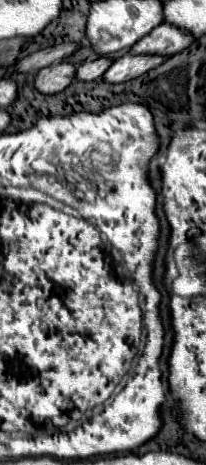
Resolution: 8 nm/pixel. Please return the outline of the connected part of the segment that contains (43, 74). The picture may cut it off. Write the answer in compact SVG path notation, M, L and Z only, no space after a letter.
M68 61L44 67L36 77L36 89L40 93L48 93L48 95L60 93L76 81L74 71L76 71L76 65L68 63Z

